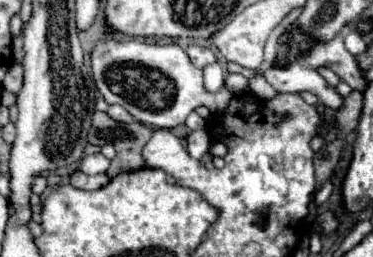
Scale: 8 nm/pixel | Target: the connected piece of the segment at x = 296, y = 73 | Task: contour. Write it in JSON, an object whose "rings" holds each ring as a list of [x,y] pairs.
{"rings":[[[290,63],[288,67],[270,67],[264,73],[264,79],[278,91],[278,93],[300,93],[312,91],[326,107],[338,111],[344,105],[342,95],[336,93],[314,69],[306,69],[300,63]]]}

